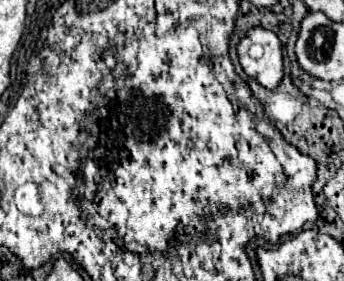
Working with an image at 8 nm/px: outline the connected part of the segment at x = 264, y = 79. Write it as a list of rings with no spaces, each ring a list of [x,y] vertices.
[[[254,27],[238,45],[242,69],[266,89],[276,89],[284,77],[282,43],[276,33]]]

